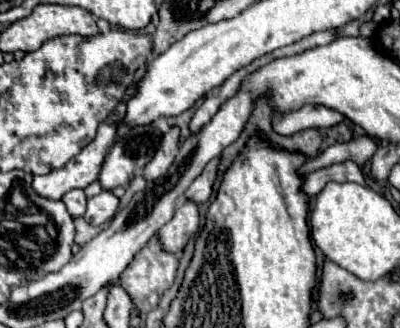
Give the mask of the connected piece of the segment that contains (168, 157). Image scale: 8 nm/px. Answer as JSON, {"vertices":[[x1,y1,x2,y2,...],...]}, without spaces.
{"vertices":[[170,128,170,132,164,134,162,146,158,148,158,154,154,154,152,162,148,162,148,166,144,168,144,178,148,182,164,176,166,170,172,166,176,154,178,154,178,144,180,144,178,138,180,138,180,130,178,128]]}

